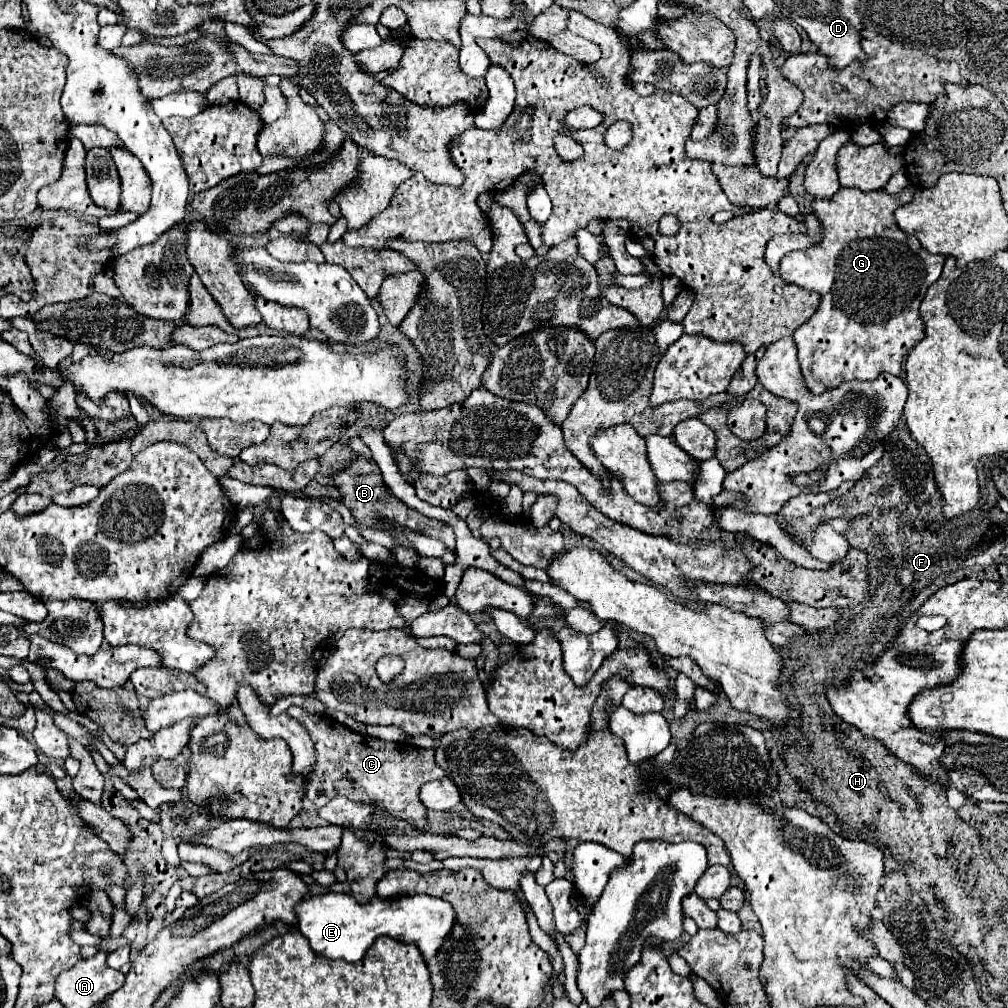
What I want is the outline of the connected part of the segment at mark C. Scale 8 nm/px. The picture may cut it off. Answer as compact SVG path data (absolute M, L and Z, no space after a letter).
M291 706L287 714L295 716L315 742L317 762L307 782L307 798L317 808L325 806L335 796L345 796L353 802L373 804L377 812L387 812L395 818L407 820L421 832L427 830L427 808L417 800L417 790L421 784L445 776L445 770L433 760L433 750L417 748L407 742L383 742L367 734L357 734L329 716L309 714L297 706Z

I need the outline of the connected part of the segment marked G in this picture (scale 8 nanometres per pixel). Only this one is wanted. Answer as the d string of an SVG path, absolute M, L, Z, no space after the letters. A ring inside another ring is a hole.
M913 186L901 190L897 196L889 196L883 190L863 192L859 188L841 188L831 198L815 198L813 214L823 230L821 242L807 250L789 252L779 264L779 276L785 282L809 288L821 296L815 314L793 334L799 348L803 378L813 394L823 394L847 380L875 380L881 372L899 376L905 356L925 336L919 306L927 288L941 276L945 256L927 252L917 238L905 234L893 220L893 212L907 204L909 198L913 198ZM867 318L889 320L867 322Z

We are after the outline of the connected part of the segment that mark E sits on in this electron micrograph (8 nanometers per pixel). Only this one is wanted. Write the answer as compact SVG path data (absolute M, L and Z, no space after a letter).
M325 892L301 900L295 912L299 918L297 930L303 932L303 936L311 942L311 948L317 954L323 954L325 958L331 960L341 958L345 962L361 960L361 956L369 950L369 946L379 936L389 936L389 938L397 938L399 942L417 944L425 960L429 960L437 956L439 948L451 936L451 930L457 924L453 906L429 894L393 896L393 898L375 896L367 904L359 904L349 894Z

